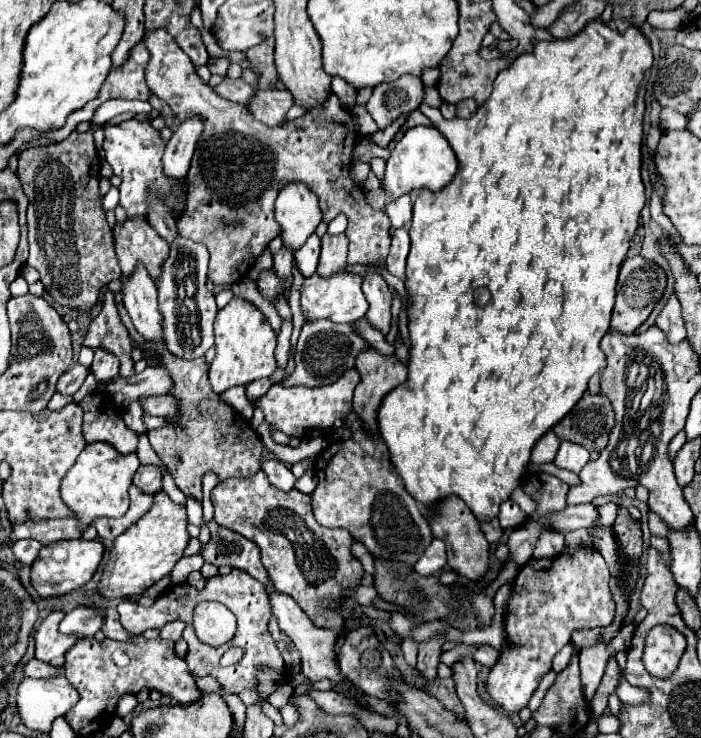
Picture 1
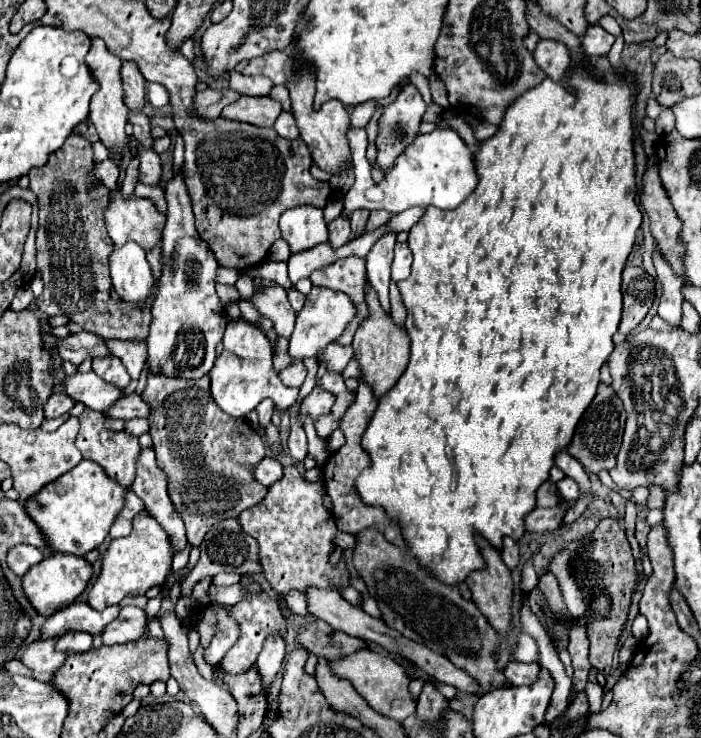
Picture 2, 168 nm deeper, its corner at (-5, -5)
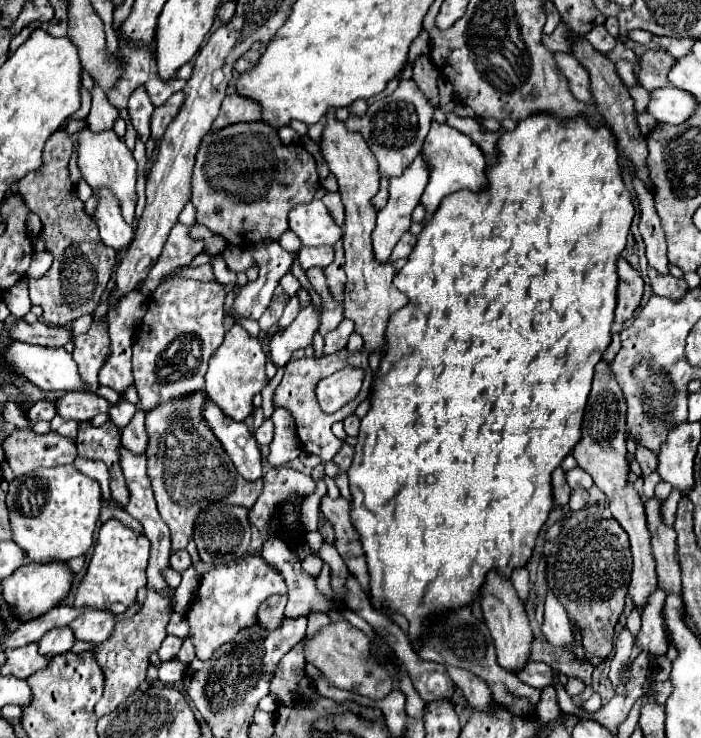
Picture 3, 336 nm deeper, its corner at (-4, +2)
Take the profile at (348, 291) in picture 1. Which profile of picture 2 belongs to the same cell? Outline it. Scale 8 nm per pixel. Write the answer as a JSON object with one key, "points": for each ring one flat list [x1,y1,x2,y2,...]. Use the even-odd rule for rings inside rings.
{"points":[[312,288,312,292,306,296,306,304,302,312,296,318,296,328,288,340,290,358,304,360,304,358,318,356,328,346,328,342,334,342,342,334,342,330,348,326,354,314,356,314,356,308,346,294,334,292,328,288]]}

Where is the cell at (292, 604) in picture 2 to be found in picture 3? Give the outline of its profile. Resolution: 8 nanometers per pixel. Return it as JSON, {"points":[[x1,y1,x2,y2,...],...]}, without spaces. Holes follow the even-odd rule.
{"points":[[245,557,235,565,213,567,209,573,205,573,187,613,191,635,195,637,197,657,203,661,211,659,217,647,233,641,241,629,253,625,257,607,269,595,287,595,287,583,261,557]]}

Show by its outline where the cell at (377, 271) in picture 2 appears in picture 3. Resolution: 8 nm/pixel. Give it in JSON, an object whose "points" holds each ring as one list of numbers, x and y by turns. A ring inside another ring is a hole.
{"points":[[421,153,405,169,401,176,389,179,389,191,391,191,389,203,385,205,383,215,377,213,376,227,372,234,373,253,375,253,375,259,379,263,387,263,389,261,389,255,391,255,391,249,393,249,395,241,399,241,399,237,409,229,411,211,417,207,425,185,427,185,427,163,423,161]]}

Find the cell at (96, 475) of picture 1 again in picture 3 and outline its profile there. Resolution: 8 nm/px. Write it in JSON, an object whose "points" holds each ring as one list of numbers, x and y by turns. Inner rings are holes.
{"points":[[75,465,35,469,35,473,15,477,15,481,9,483,7,507,11,513,13,541,19,541,21,549,25,549,27,561,69,561,85,555,93,545,93,533,101,513,101,487,95,479,83,475]]}

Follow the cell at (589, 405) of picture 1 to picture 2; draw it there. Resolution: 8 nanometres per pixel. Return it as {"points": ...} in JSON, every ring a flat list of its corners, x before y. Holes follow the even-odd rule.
{"points":[[600,384,598,394,594,396,592,404,584,412,584,416,576,428,576,434,566,450,576,460,580,460,580,464,586,468,588,474,598,474,600,470,612,470,616,466,616,456,618,456,618,450,622,444,624,420,626,420,626,412,624,412,622,400,612,392,610,386]]}

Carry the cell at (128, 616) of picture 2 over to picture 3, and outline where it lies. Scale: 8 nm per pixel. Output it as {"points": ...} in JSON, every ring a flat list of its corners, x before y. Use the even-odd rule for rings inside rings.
{"points":[[87,609,87,613,83,613,83,617,77,617,75,623,71,623,69,627,75,631,75,637,81,641,103,643,113,635,115,625,117,619,113,613]]}

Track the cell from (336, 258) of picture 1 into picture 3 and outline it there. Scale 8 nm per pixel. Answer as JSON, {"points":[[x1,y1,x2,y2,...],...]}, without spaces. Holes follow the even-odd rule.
{"points":[[325,193,323,203,325,203,327,211,331,213,331,217,335,217,335,223,339,227,343,227,345,225,345,211,343,211,343,203,341,203,339,193]]}

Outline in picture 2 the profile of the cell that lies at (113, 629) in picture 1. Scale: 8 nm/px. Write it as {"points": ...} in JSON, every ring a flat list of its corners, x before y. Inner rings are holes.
{"points":[[74,602,56,614,52,614,42,630,40,638,54,638,62,636,66,632,88,632,88,634,100,634,108,622,112,622,118,616,118,606,108,606,106,610,98,612,90,608,86,602]]}

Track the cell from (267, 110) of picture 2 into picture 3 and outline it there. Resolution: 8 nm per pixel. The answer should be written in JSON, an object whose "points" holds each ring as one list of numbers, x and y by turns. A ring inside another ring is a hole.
{"points":[[231,93,223,99,221,113,213,121,211,129,221,129,231,123,257,121,257,119,261,119,261,107,255,101,247,101,247,97,241,97,239,93]]}

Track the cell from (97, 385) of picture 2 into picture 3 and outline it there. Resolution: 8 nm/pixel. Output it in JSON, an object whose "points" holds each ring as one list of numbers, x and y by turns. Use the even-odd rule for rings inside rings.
{"points":[[11,343,3,351,5,361,21,373,25,379,35,383,43,391,83,391,85,381,79,375,79,369,73,361,73,357,65,349,51,349,51,347,37,347,37,345,27,345,27,343]]}

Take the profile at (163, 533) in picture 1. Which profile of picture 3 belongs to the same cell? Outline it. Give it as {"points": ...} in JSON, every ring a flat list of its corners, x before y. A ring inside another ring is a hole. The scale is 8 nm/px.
{"points":[[109,519,103,523,97,545,89,563,89,569,75,593,75,607,91,607,91,609,107,609,111,603,119,601,123,605,131,605,135,601,135,593,139,587,147,585,145,569,149,561,149,539,143,533,133,531,123,525,119,519]]}

